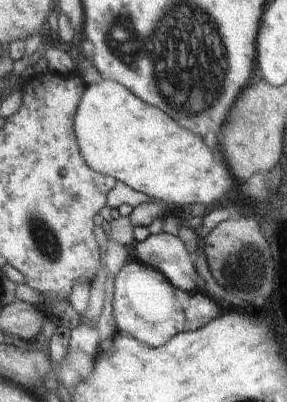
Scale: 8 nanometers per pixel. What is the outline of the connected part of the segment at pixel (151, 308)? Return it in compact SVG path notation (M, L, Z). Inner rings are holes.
M133 259L114 279L113 316L118 332L133 336L154 348L185 332L187 316L175 293L176 287L159 270Z

